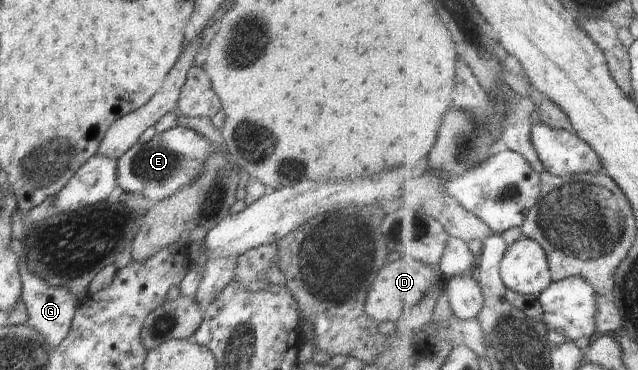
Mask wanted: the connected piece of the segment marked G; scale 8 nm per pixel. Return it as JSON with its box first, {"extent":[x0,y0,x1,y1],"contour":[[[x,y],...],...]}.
{"extent":[20,270,78,346],"contour":[[[22,270],[21,283],[24,286],[24,293],[20,300],[25,304],[29,321],[28,326],[35,328],[53,346],[59,345],[68,336],[77,306],[78,297],[67,290],[67,288],[54,288],[36,278],[36,274]]]}

